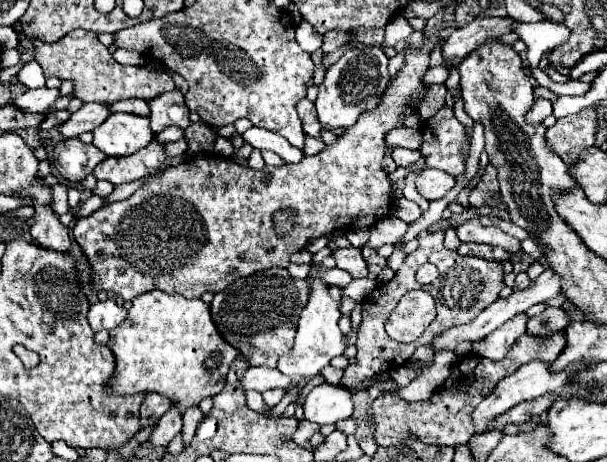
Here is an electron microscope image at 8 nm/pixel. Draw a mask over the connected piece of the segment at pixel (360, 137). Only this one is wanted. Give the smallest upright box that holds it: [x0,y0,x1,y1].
[72,34,446,300]

